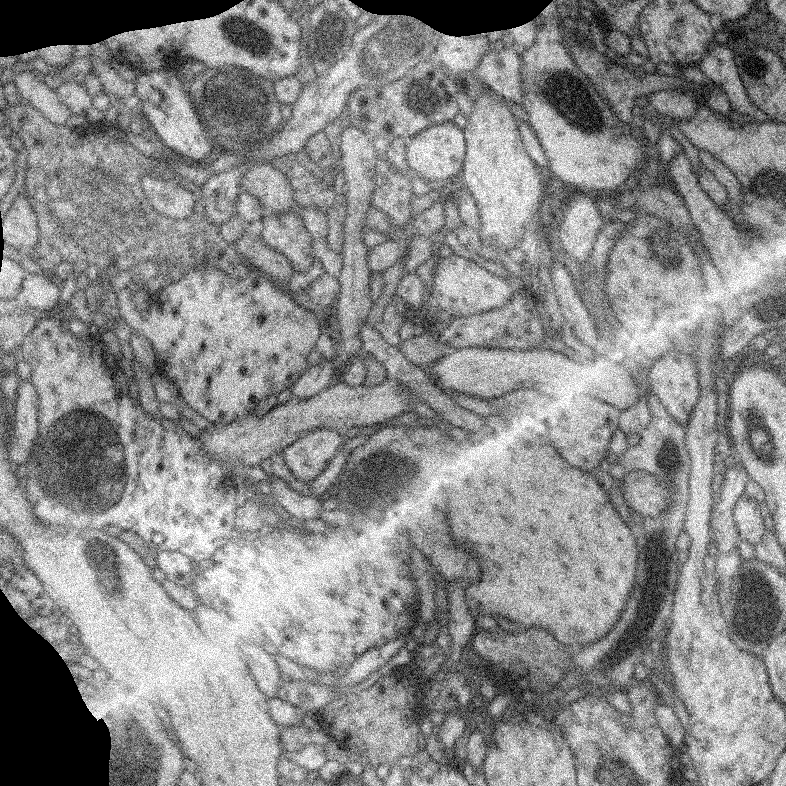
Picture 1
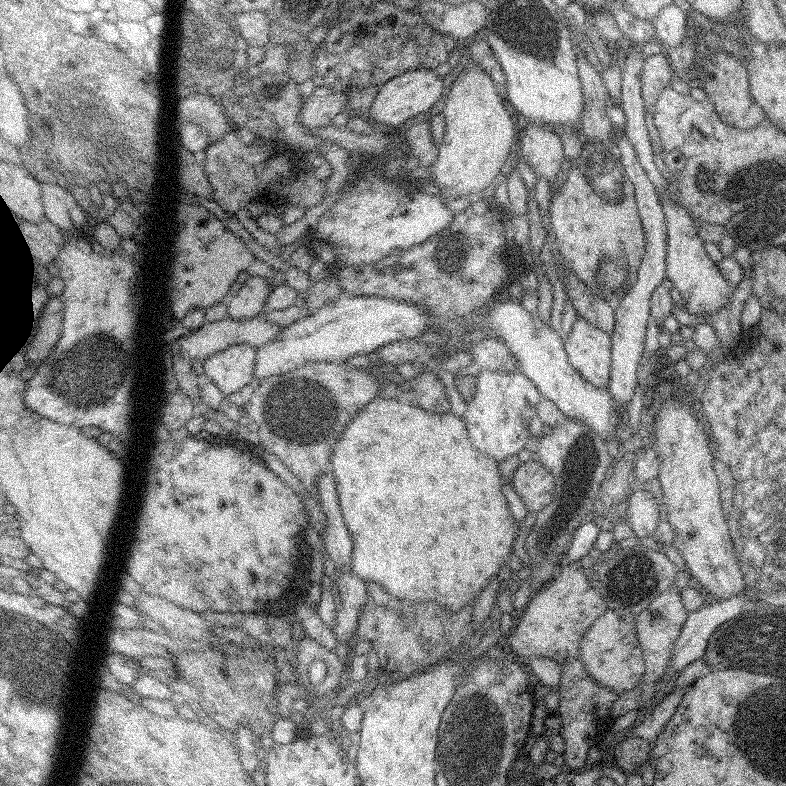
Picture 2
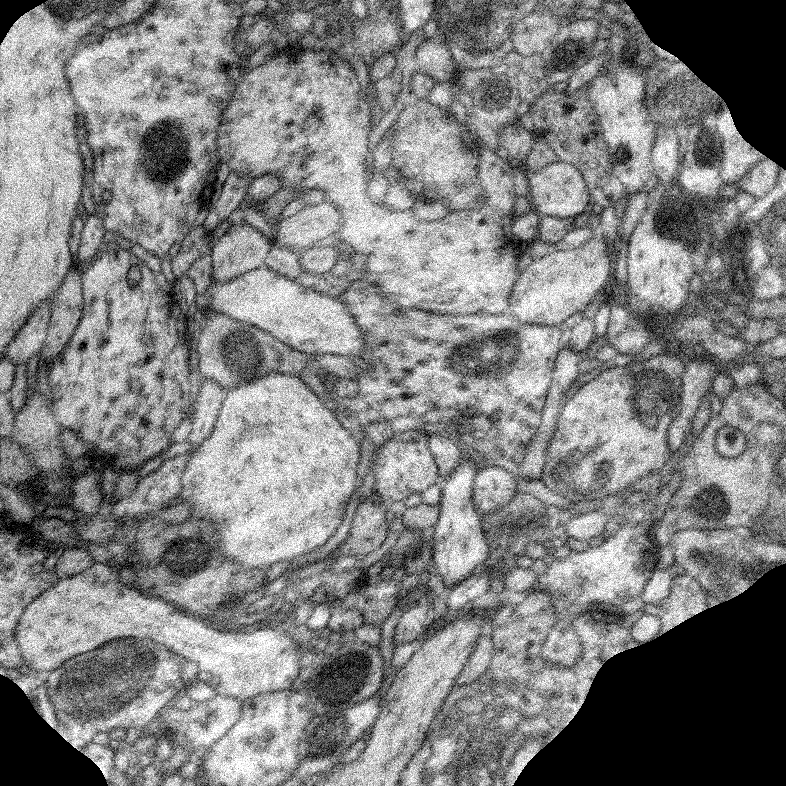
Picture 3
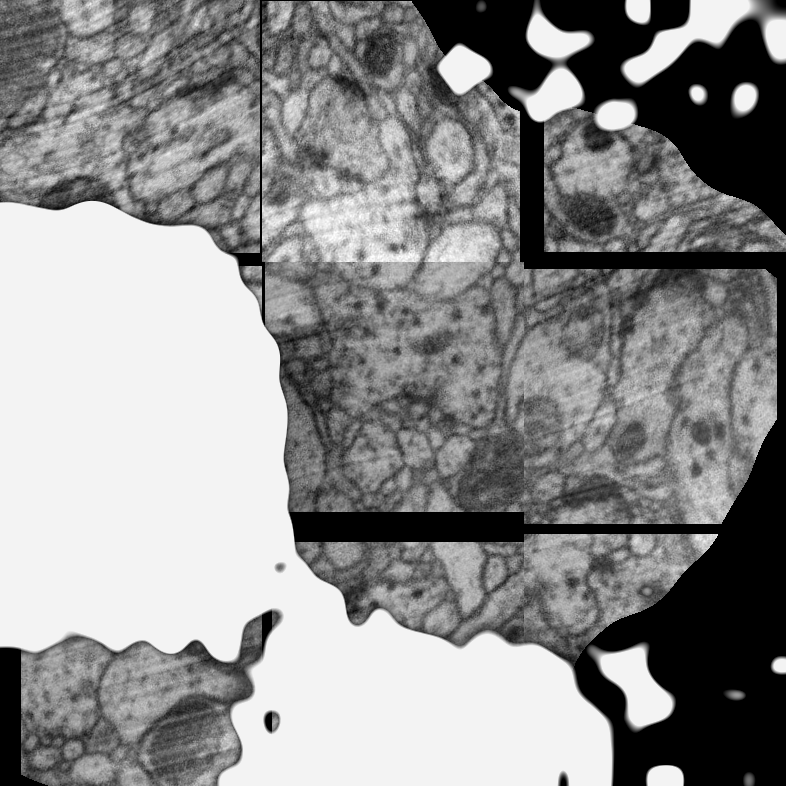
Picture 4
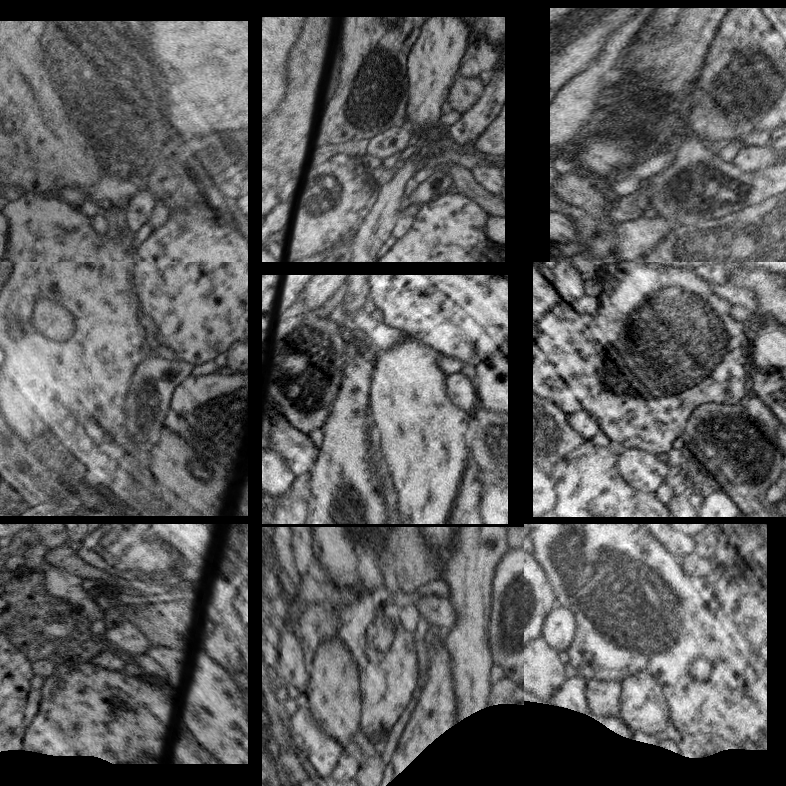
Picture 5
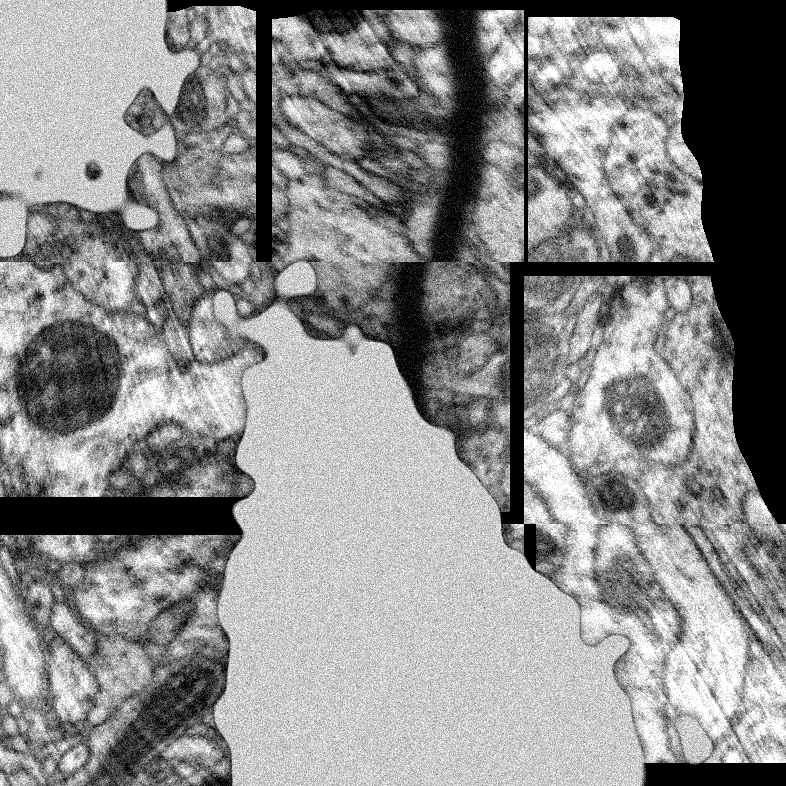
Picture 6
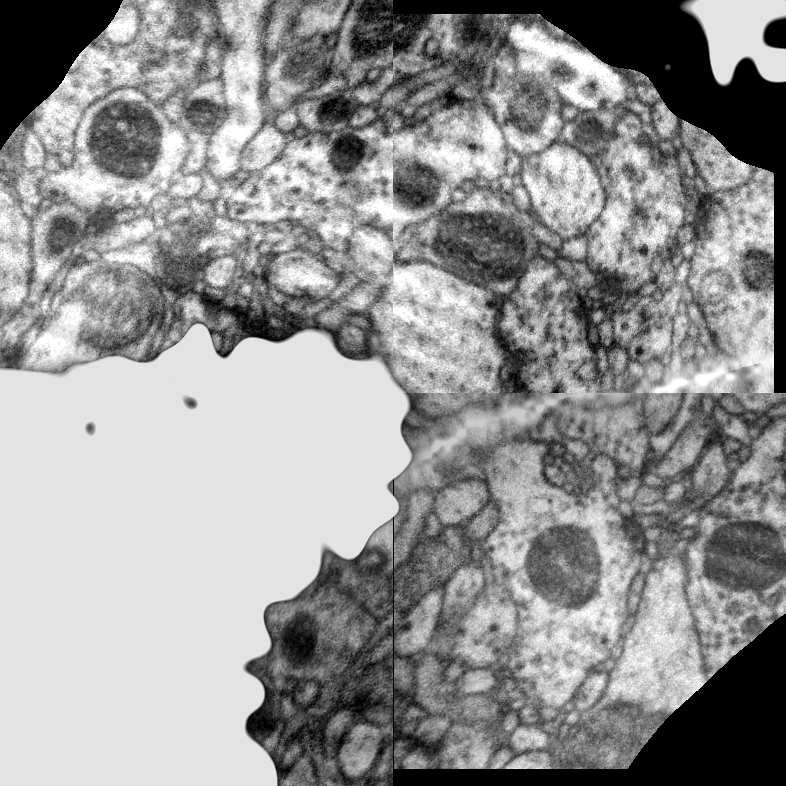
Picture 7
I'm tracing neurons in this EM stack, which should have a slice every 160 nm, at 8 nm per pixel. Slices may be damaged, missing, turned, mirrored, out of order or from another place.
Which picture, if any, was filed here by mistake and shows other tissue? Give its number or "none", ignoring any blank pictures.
5

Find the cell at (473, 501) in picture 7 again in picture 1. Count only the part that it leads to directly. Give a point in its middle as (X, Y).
(310, 455)

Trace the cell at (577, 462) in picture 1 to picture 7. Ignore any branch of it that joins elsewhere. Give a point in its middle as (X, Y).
(297, 272)

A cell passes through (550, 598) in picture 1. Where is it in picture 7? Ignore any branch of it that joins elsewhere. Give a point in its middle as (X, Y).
(435, 368)

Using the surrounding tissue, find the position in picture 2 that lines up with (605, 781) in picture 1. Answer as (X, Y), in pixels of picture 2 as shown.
(464, 744)

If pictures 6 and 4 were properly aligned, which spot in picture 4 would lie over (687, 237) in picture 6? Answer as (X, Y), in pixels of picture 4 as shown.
(683, 500)

